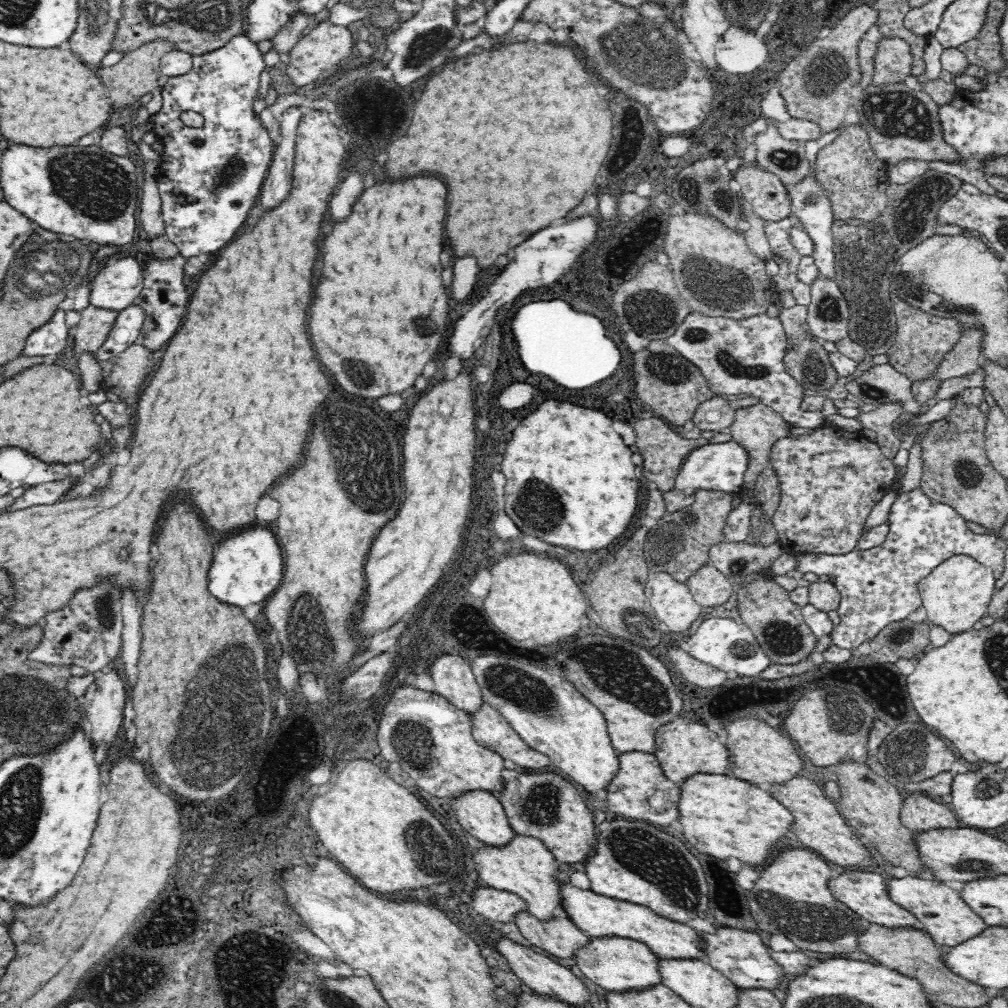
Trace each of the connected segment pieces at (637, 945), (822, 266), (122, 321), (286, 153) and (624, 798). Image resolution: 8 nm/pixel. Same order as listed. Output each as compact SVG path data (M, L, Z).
M602 936L590 940L577 951L576 961L581 972L607 992L644 992L662 984L661 958L648 945L628 938Z
M828 139L821 140L812 140L806 143L806 154L808 159L810 159L810 174L804 178L804 180L800 180L798 184L786 185L788 188L788 194L791 200L791 206L793 210L793 214L796 217L800 217L802 219L802 223L804 223L804 231L810 234L812 237L812 241L814 241L814 252L812 252L812 256L816 259L816 265L818 265L819 271L823 278L827 278L828 280L836 281L836 267L835 262L835 253L833 249L834 244L834 218L833 212L828 202L828 199L825 198L825 194L823 194L823 190L815 183L813 180L813 162L818 154L818 151L821 148L824 148L828 143Z
M132 303L123 308L106 342L95 353L95 358L101 362L132 346L142 330L144 320L146 320L146 311L142 309L142 306Z
M290 107L283 112L281 140L275 146L272 164L259 196L262 210L266 214L276 210L292 192L297 128L305 111L300 107Z
M626 752L626 754L618 753L618 759L620 759L620 772L616 779L612 780L606 795L605 802L608 809L626 818L644 820L648 824L666 826L666 828L670 828L672 822L679 821L682 787L664 775L664 769L656 755Z

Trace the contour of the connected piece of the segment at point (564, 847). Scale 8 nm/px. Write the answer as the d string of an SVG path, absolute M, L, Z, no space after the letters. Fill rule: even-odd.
M526 771L516 780L509 780L507 788L498 795L510 825L520 836L541 840L556 857L566 864L586 862L596 854L596 822L584 795L569 781L552 772Z

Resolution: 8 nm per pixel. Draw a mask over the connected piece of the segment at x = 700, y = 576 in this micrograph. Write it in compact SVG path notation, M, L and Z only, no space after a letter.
M710 564L696 570L686 583L694 600L706 608L726 604L734 592L732 581Z

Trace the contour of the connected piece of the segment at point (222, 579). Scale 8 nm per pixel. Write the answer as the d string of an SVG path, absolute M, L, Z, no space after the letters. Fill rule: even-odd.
M250 528L240 536L232 536L232 540L224 540L224 544L216 550L216 564L212 564L210 576L210 592L222 604L248 608L252 604L261 604L274 596L280 588L284 574L282 553L272 532L264 528Z

